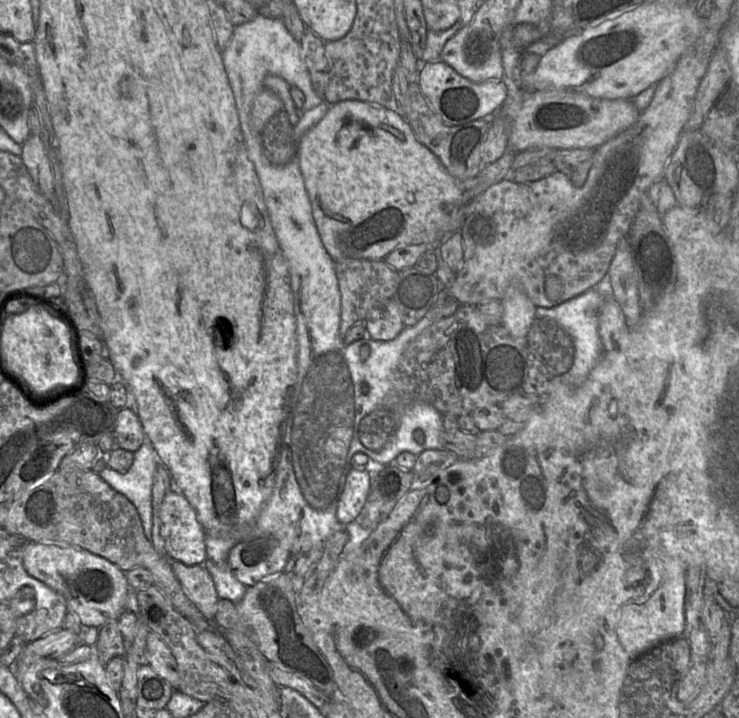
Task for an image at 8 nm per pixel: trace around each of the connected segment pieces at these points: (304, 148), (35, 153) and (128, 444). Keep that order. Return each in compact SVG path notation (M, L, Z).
M344 100L332 104L324 117L308 130L297 144L297 158L307 190L313 218L323 246L334 261L354 258L383 260L396 248L414 244L443 241L452 232L460 231L462 224L462 183L448 173L439 159L419 143L408 121L393 110L359 100Z
M30 135L21 145L21 159L40 192L50 201L54 190L54 175L45 146L38 135Z
M133 405L118 410L112 431L118 448L134 453L146 440L146 436Z

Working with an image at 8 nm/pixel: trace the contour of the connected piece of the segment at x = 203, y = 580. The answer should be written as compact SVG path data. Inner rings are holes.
M171 561L171 568L188 598L207 620L214 622L220 598L209 571L202 564L187 566L180 561Z

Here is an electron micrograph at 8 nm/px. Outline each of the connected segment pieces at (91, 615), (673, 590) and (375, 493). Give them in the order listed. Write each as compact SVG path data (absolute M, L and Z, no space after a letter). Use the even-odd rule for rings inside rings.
M28 542L23 556L23 565L32 577L40 580L64 597L67 610L78 616L83 627L100 628L110 620L118 620L126 611L125 602L130 590L126 573L99 555L74 546Z
M669 573L645 603L635 604L632 600L628 601L621 612L618 638L631 659L640 657L665 640L683 635L686 626L686 598L685 574Z
M395 464L386 465L378 474L370 474L371 486L365 505L355 522L372 531L383 522L399 500L412 489L413 472Z

